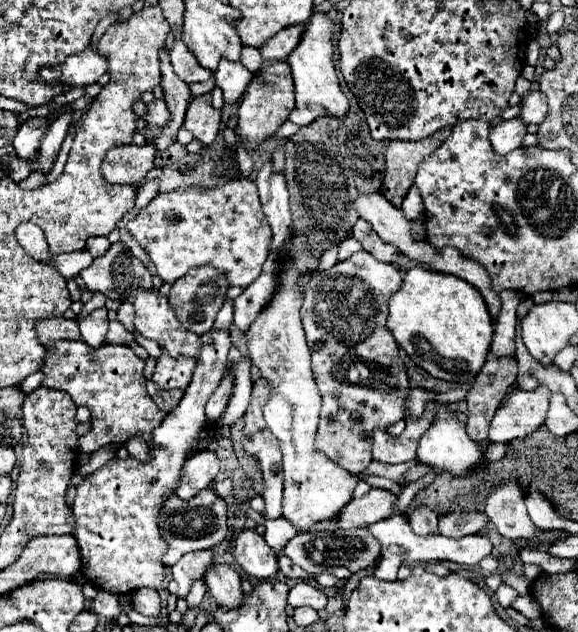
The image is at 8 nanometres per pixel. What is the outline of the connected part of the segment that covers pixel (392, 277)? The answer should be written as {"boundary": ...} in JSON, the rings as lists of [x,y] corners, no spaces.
{"boundary":[[[358,251],[346,261],[318,273],[308,283],[304,305],[300,309],[304,331],[308,333],[308,347],[312,351],[312,373],[324,401],[314,447],[354,475],[362,473],[372,461],[372,433],[376,429],[388,431],[390,425],[404,419],[404,407],[410,393],[408,373],[400,359],[400,347],[386,327],[390,295],[400,287],[402,275],[394,265],[376,261],[366,251]]]}

